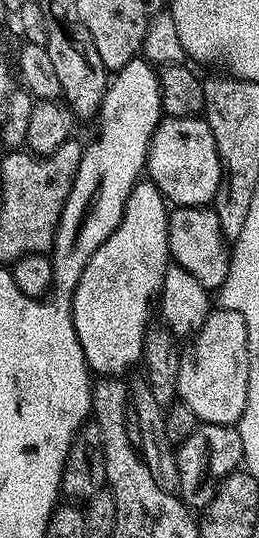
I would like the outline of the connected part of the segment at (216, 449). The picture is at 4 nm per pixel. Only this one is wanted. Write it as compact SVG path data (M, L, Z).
M220 424L197 426L181 441L176 455L179 468L179 496L193 510L204 510L215 498L217 487L243 464L241 439L236 427Z

